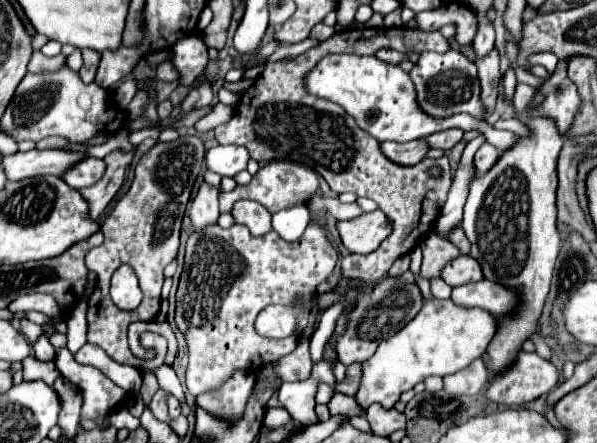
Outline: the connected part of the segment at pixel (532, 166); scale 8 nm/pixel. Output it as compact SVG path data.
M517 115L517 119L527 123L533 135L529 139L521 139L517 147L503 153L489 173L471 181L461 223L473 245L471 255L479 261L485 279L523 291L523 305L515 315L499 323L497 335L487 349L491 373L499 373L505 365L511 365L523 341L537 331L539 313L549 293L553 265L561 245L555 207L555 167L563 145L561 135L551 119L531 119L527 115Z

